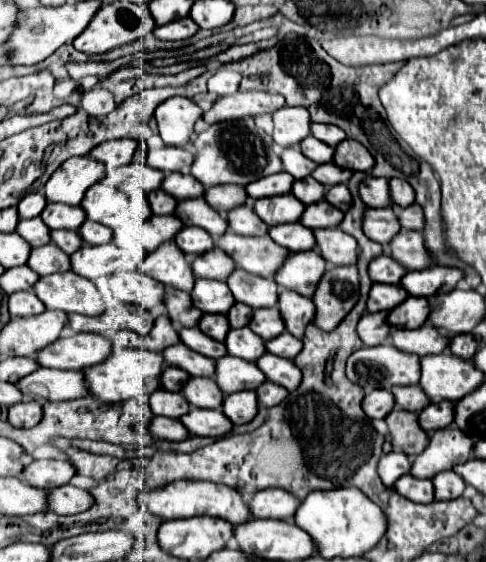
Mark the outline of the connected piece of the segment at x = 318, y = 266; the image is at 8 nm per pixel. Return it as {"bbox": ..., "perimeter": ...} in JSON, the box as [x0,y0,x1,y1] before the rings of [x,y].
{"bbox":[275,250,327,298],"perimeter":[[[317,250],[289,252],[283,266],[275,272],[275,282],[287,290],[299,292],[301,296],[311,298],[319,278],[323,276],[327,262],[319,258]]]}

